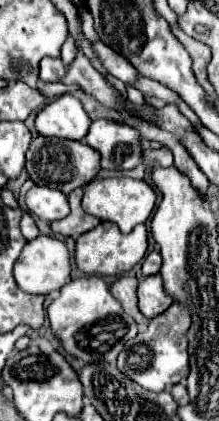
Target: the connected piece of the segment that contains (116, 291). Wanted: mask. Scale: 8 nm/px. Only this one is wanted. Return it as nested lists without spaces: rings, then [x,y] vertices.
[[[122,276],[112,284],[112,296],[122,304],[124,312],[130,314],[138,324],[146,324],[148,318],[144,318],[142,312],[138,310],[136,288],[138,288],[138,280],[134,276]]]

